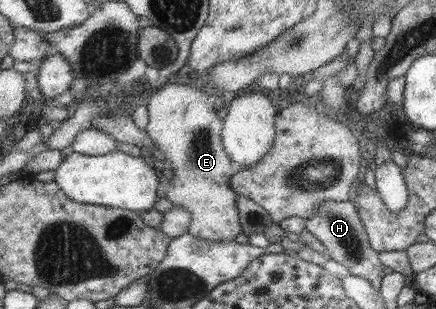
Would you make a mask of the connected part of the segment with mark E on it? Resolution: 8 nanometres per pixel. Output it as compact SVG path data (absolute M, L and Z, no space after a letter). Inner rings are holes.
M168 83L162 85L145 103L149 113L148 125L145 129L149 137L158 145L158 149L166 155L172 167L172 178L165 181L168 190L164 197L174 208L184 209L191 216L187 233L210 242L234 242L242 233L241 217L237 208L237 193L231 189L230 179L239 170L225 150L224 140L220 139L222 119L218 117L212 97L204 93L204 89L194 89L189 84Z

